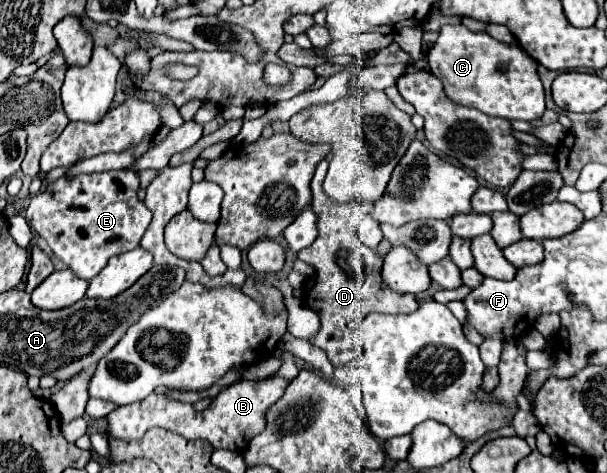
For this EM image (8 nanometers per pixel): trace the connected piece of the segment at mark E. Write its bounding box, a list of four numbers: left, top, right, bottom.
[26,169,152,281]

